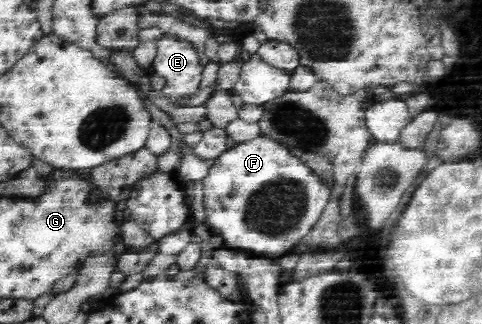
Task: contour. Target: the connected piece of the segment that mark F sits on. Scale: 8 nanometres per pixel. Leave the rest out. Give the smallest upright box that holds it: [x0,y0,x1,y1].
[199,136,329,257]

